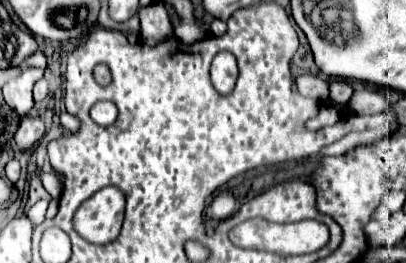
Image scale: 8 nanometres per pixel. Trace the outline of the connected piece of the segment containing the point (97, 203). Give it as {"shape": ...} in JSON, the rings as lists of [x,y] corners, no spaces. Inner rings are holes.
{"shape":[[[102,188],[74,214],[74,228],[94,244],[106,244],[120,234],[124,218],[124,194],[118,188]]]}

